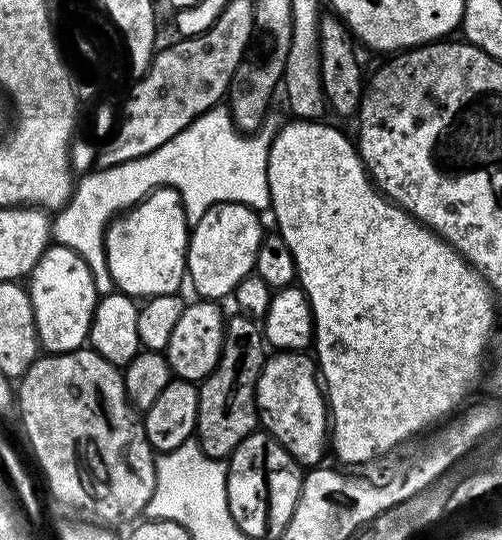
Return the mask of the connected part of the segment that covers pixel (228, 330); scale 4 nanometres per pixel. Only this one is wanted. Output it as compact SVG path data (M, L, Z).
M230 315L225 321L225 344L220 362L209 377L200 381L196 443L211 459L224 461L252 432L258 431L257 383L267 359L267 341L262 325L249 315Z

